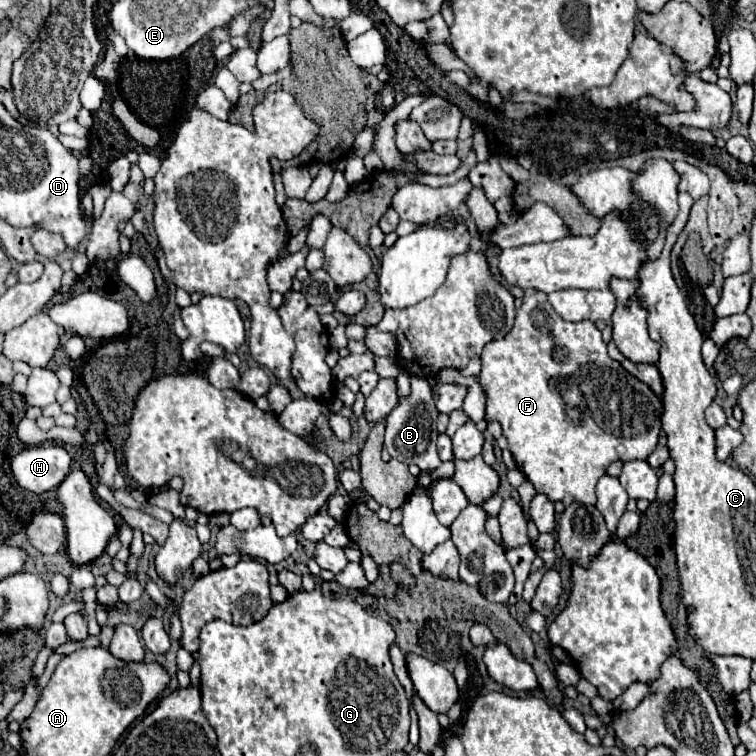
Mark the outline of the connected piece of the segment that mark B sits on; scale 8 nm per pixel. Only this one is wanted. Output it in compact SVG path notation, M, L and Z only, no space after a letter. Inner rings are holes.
M411 377L411 393L399 401L399 405L387 415L385 419L385 447L391 457L411 465L419 465L421 471L431 471L441 465L441 459L435 449L437 441L437 409L435 409L435 399L433 399L433 389L427 379L423 377Z

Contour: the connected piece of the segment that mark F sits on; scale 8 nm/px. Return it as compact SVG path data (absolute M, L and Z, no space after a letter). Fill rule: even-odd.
M527 289L523 295L523 305L517 309L517 317L515 317L515 325L511 329L509 335L505 335L501 341L493 341L487 343L483 353L481 353L481 373L479 373L479 383L485 391L487 403L485 403L485 421L497 421L503 429L503 435L509 441L509 451L513 453L515 465L517 469L523 473L523 465L525 465L525 477L527 481L533 483L537 493L547 495L549 501L561 501L565 507L571 503L581 503L581 505L595 505L595 485L599 481L599 477L605 473L605 469L613 463L613 461L633 461L633 459L647 459L657 445L659 439L659 431L661 431L661 413L663 413L663 403L661 399L645 385L641 383L637 377L633 377L631 373L627 373L619 361L613 361L607 355L607 345L601 339L601 331L591 323L591 321L565 321L561 319L555 309L551 307L551 303L547 301L545 293L539 293L535 289Z

